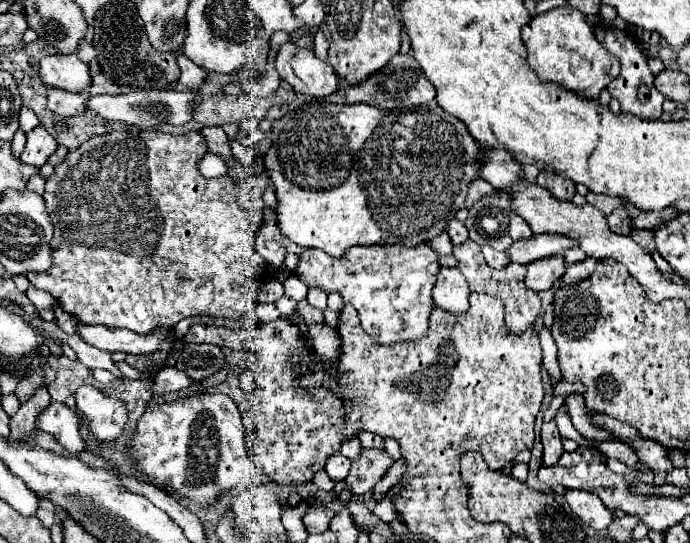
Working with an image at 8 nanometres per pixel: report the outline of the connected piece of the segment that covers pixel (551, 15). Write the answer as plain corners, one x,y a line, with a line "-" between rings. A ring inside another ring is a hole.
567,5
535,15
521,29
521,35
527,47
529,65
541,79
569,87
569,91
577,91
585,97
597,99
601,89
605,89
621,71
619,61
597,41
595,29
577,7

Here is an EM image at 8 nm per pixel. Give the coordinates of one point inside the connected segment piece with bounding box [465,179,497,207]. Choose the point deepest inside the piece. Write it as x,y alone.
478,188

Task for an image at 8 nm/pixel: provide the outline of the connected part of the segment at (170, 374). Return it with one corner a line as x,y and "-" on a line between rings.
167,367
161,373
157,373
155,383
151,385
151,393
153,393
153,397
161,397
167,393
177,393
181,389
187,389
191,383
193,381
185,373
177,371
175,367

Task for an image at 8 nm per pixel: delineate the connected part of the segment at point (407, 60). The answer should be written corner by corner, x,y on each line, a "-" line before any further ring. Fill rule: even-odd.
401,53
395,55
389,61
389,65
385,65
385,69
381,69
381,73
377,73
375,77
369,77
369,81
365,81
365,85
349,85
337,93
347,97
349,103
365,103
365,105
373,105
373,107
381,107
381,109
409,109
409,107
427,105
435,99
435,87
425,77
425,73
421,71
415,57
401,55

